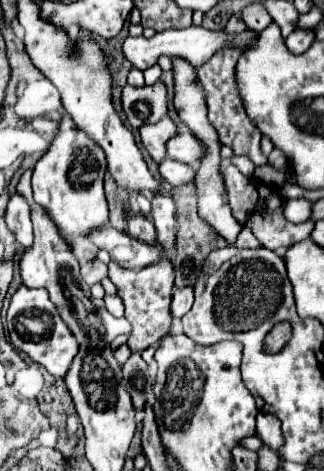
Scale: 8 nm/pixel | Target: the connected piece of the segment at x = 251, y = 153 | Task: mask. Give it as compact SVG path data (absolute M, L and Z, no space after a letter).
M247 45L245 49L241 49L241 47L223 47L223 49L219 49L207 63L203 63L197 69L197 75L199 75L201 87L205 89L207 109L209 109L209 121L217 129L219 141L223 145L229 145L235 151L235 155L245 155L245 157L249 157L253 161L255 167L261 167L261 165L267 163L267 157L261 153L261 147L259 147L261 133L249 121L249 117L247 117L247 113L243 109L243 103L239 101L239 93L235 89L235 79L233 79L233 75L235 75L235 61L245 51L249 51L251 47L253 45Z

